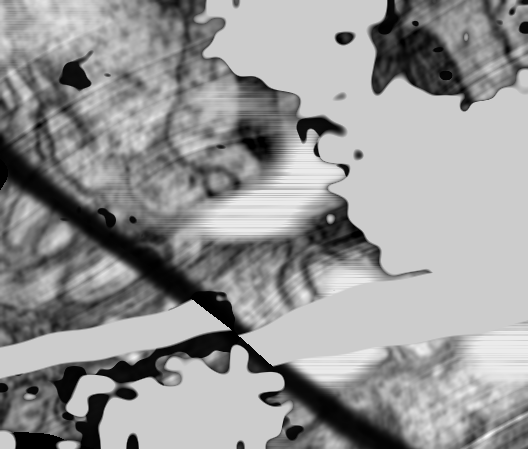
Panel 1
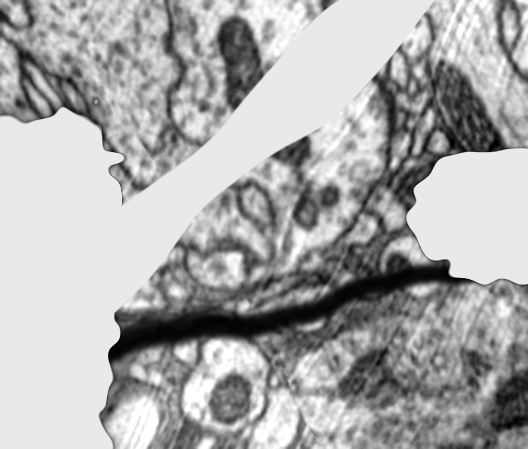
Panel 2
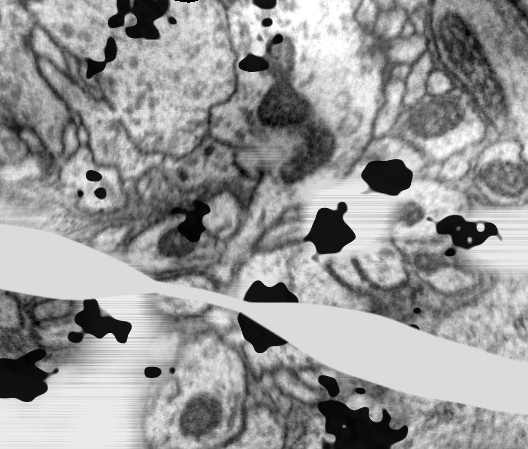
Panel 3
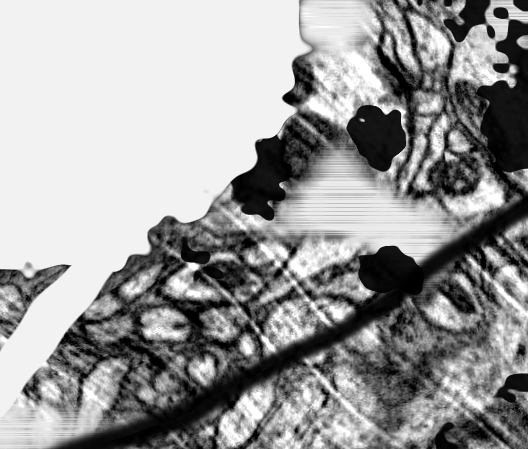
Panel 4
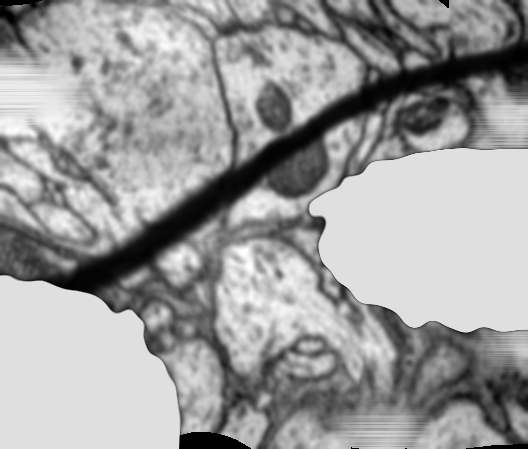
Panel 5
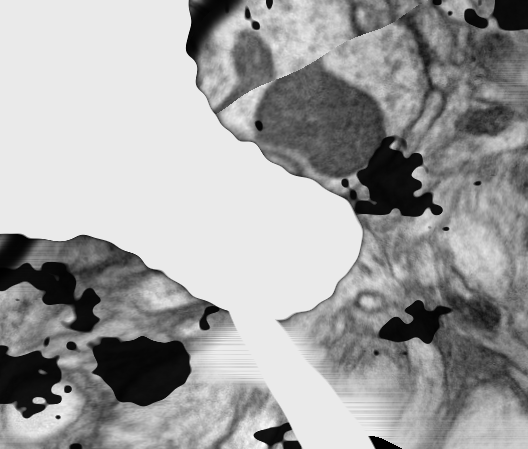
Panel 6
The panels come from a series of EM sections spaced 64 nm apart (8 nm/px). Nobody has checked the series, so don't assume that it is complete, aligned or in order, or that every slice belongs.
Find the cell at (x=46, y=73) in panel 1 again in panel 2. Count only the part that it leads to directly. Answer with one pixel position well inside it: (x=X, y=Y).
(x=78, y=103)

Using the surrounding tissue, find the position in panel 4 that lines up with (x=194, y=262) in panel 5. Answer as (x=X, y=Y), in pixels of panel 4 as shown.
(x=249, y=321)

